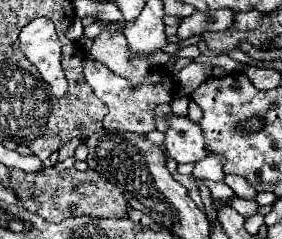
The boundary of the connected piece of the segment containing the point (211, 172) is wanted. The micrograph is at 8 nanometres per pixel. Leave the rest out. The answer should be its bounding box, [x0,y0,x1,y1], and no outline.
[194,153,224,181]

